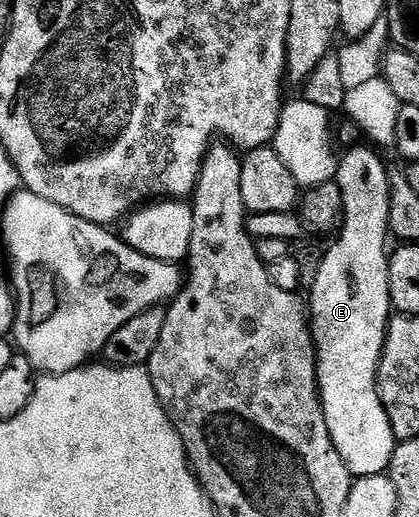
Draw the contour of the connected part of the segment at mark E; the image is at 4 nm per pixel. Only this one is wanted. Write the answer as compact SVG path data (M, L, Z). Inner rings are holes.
M358 147L341 153L338 161L336 183L342 196L338 244L325 249L320 274L308 292L318 357L318 395L322 397L328 434L332 434L336 450L354 478L383 475L396 447L392 422L388 422L378 393L378 363L392 315L386 248L390 231L390 172L373 147Z

